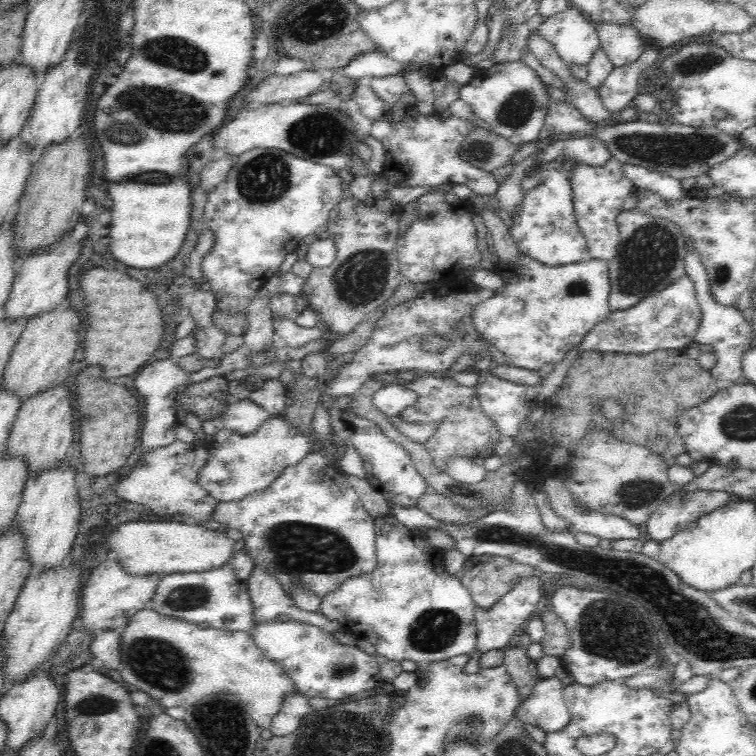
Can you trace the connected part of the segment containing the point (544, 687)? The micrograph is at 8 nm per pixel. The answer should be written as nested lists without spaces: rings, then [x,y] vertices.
[[[555,676],[537,681],[530,694],[517,706],[516,719],[546,733],[558,732],[570,722],[563,686]]]

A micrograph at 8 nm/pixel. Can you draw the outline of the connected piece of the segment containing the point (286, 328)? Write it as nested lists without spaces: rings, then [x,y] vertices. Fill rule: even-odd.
[[[272,316],[271,319],[273,331],[290,347],[304,346],[316,338],[326,338],[326,332],[321,325],[302,327],[292,317]]]

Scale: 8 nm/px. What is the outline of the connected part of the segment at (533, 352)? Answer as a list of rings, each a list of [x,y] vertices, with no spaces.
[[[522,255],[514,258],[514,262],[499,261],[494,272],[504,279],[504,284],[494,289],[494,296],[478,304],[469,316],[474,330],[498,350],[506,365],[536,374],[545,367],[554,367],[564,360],[572,345],[581,343],[586,334],[610,315],[609,266],[602,261],[587,259],[562,266],[546,266],[534,258]]]

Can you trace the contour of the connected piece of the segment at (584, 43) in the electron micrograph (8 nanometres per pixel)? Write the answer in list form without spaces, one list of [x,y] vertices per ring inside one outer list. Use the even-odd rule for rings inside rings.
[[[574,6],[562,14],[546,18],[536,33],[544,35],[553,44],[555,53],[568,70],[574,66],[588,68],[594,53],[601,48],[587,15]]]

